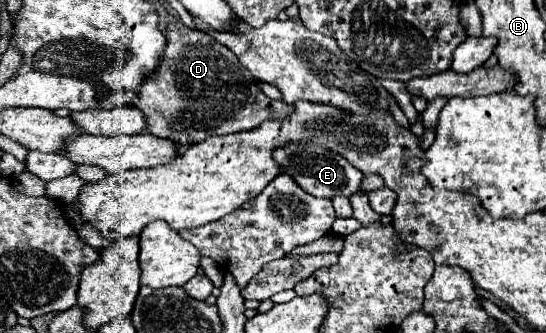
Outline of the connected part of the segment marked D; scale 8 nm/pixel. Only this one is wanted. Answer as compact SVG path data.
M180 20L166 26L166 48L162 50L158 64L160 66L150 72L148 78L138 86L136 98L132 102L132 106L142 110L146 118L146 132L156 138L166 138L180 146L196 144L208 136L252 130L268 118L286 118L292 112L292 106L288 106L286 102L270 100L260 90L258 80L240 64L240 60L226 46L222 46L216 38L198 28L188 28Z

